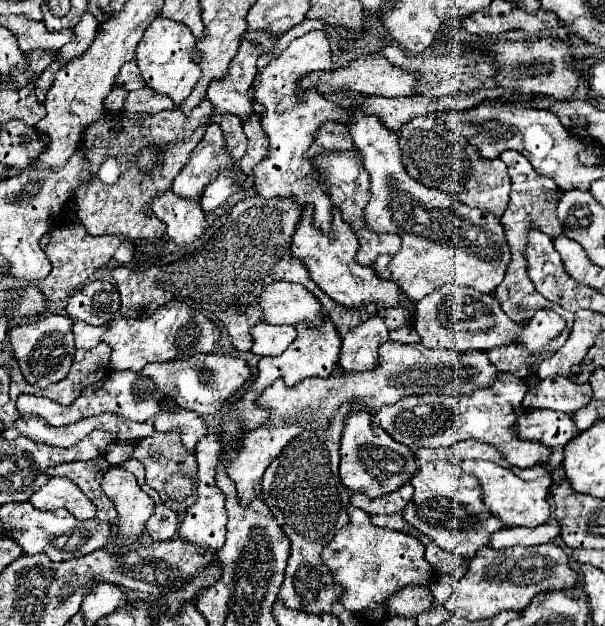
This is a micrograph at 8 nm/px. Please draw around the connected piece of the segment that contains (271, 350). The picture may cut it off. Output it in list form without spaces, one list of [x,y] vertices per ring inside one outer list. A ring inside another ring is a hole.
[[[257,323],[251,327],[249,333],[253,337],[251,353],[261,357],[281,355],[297,337],[293,325],[269,325],[269,323]]]

